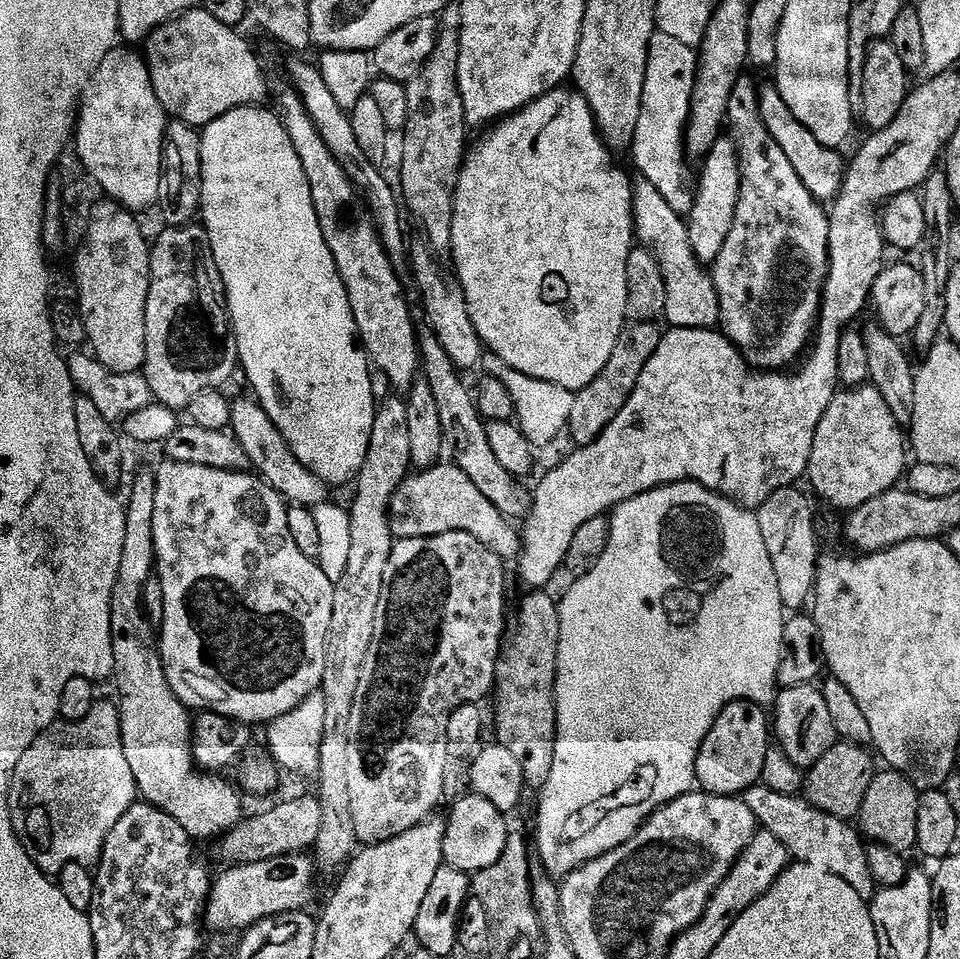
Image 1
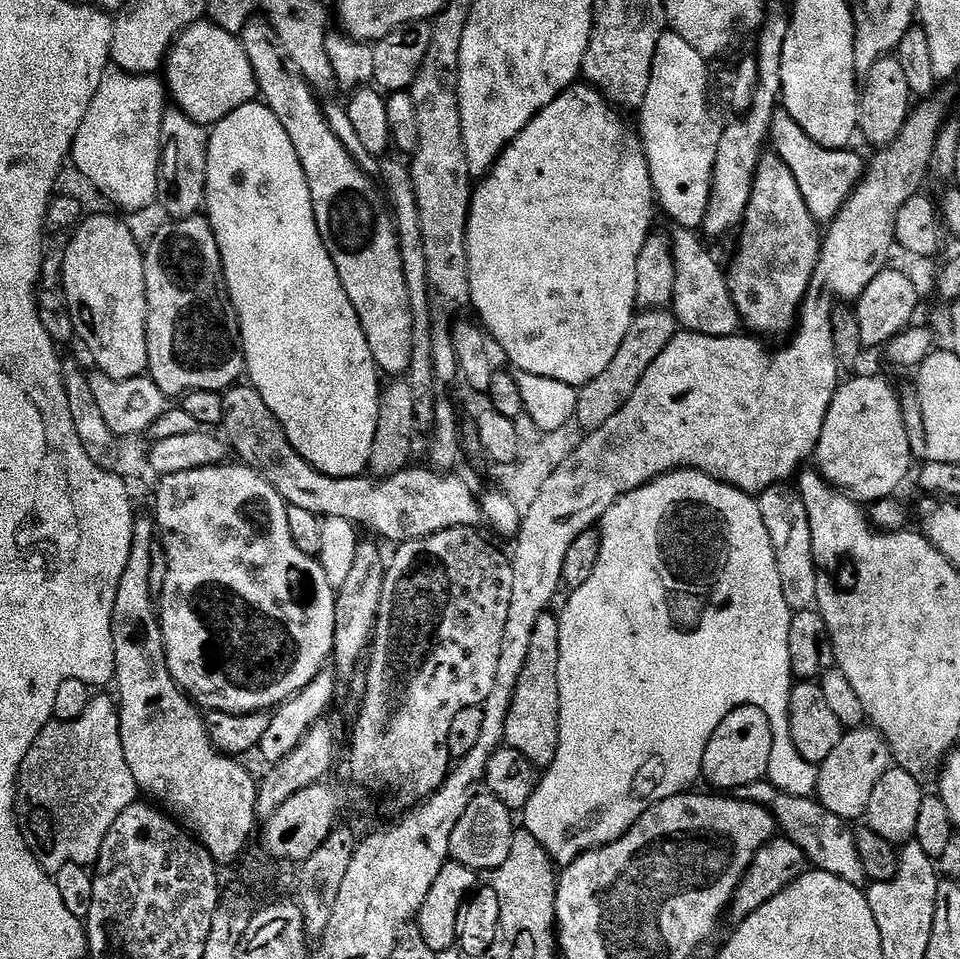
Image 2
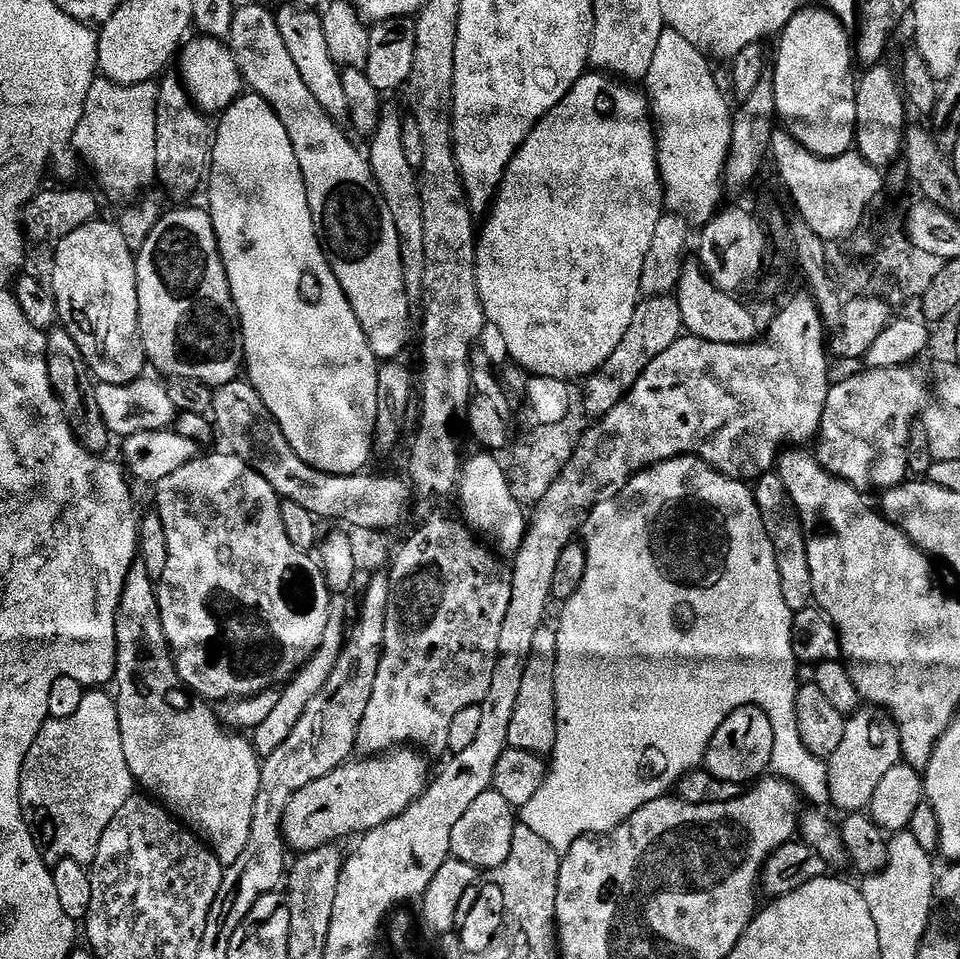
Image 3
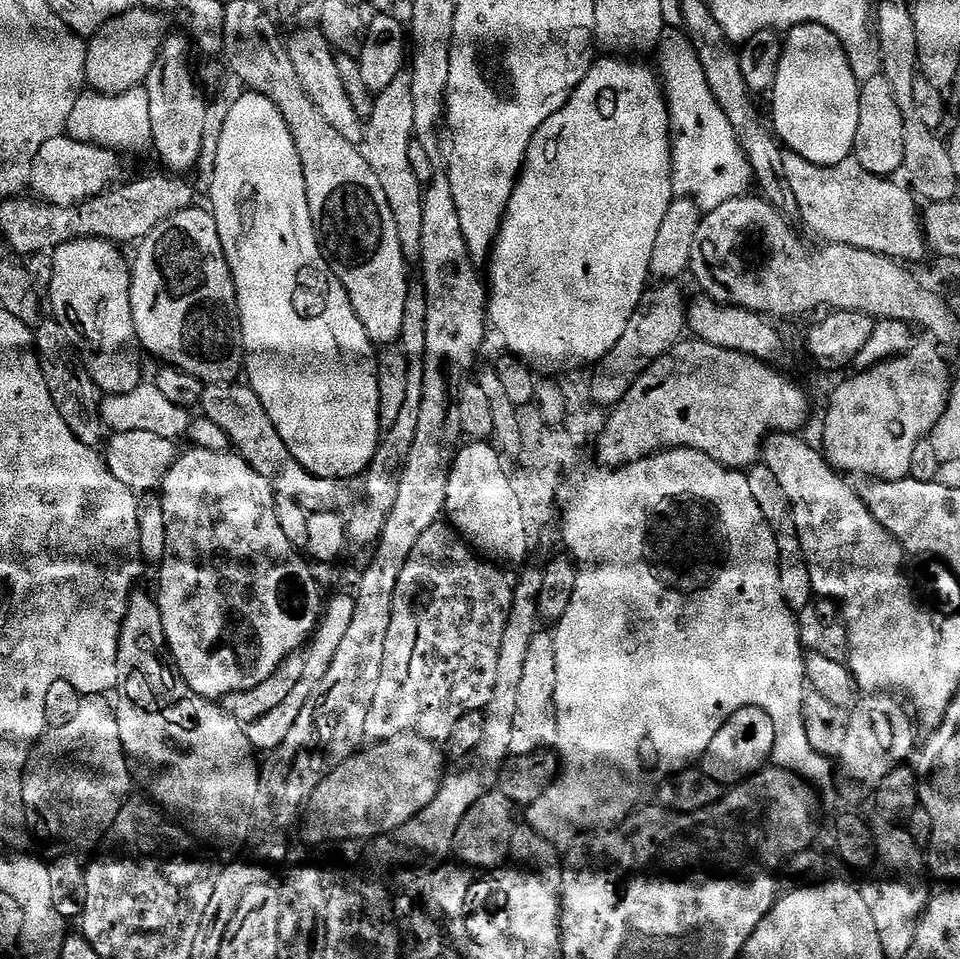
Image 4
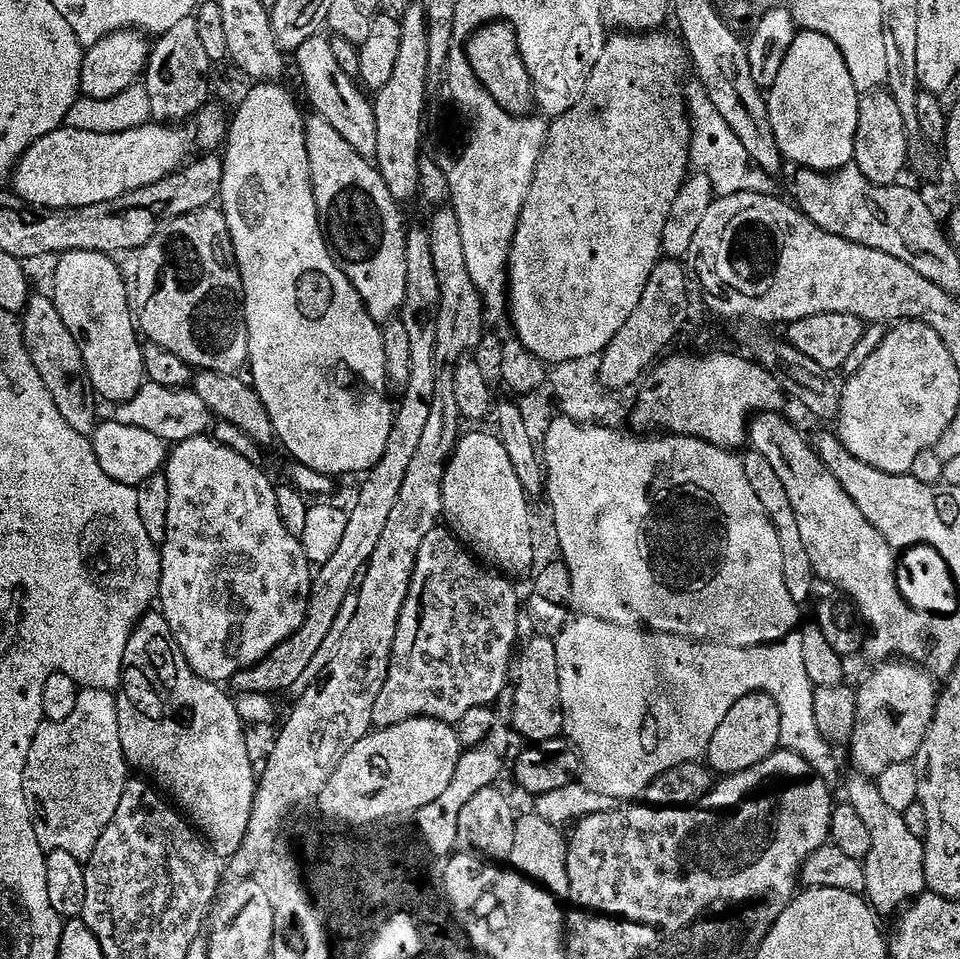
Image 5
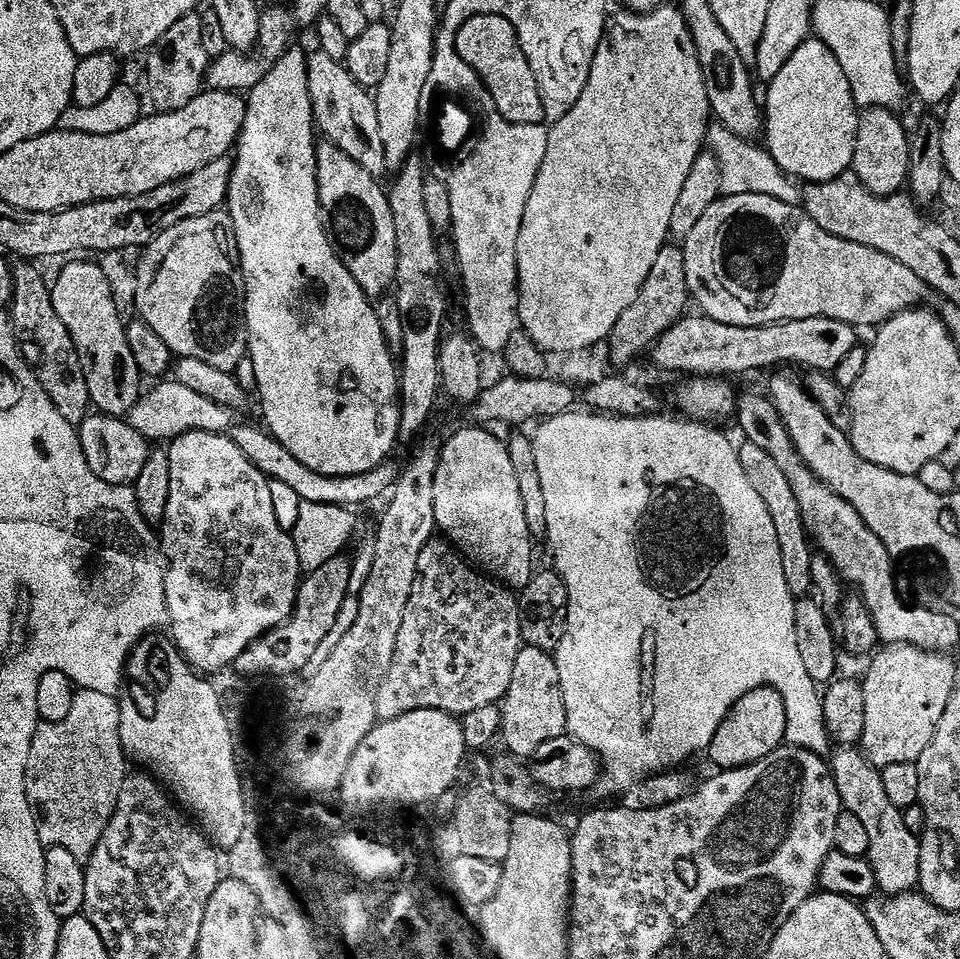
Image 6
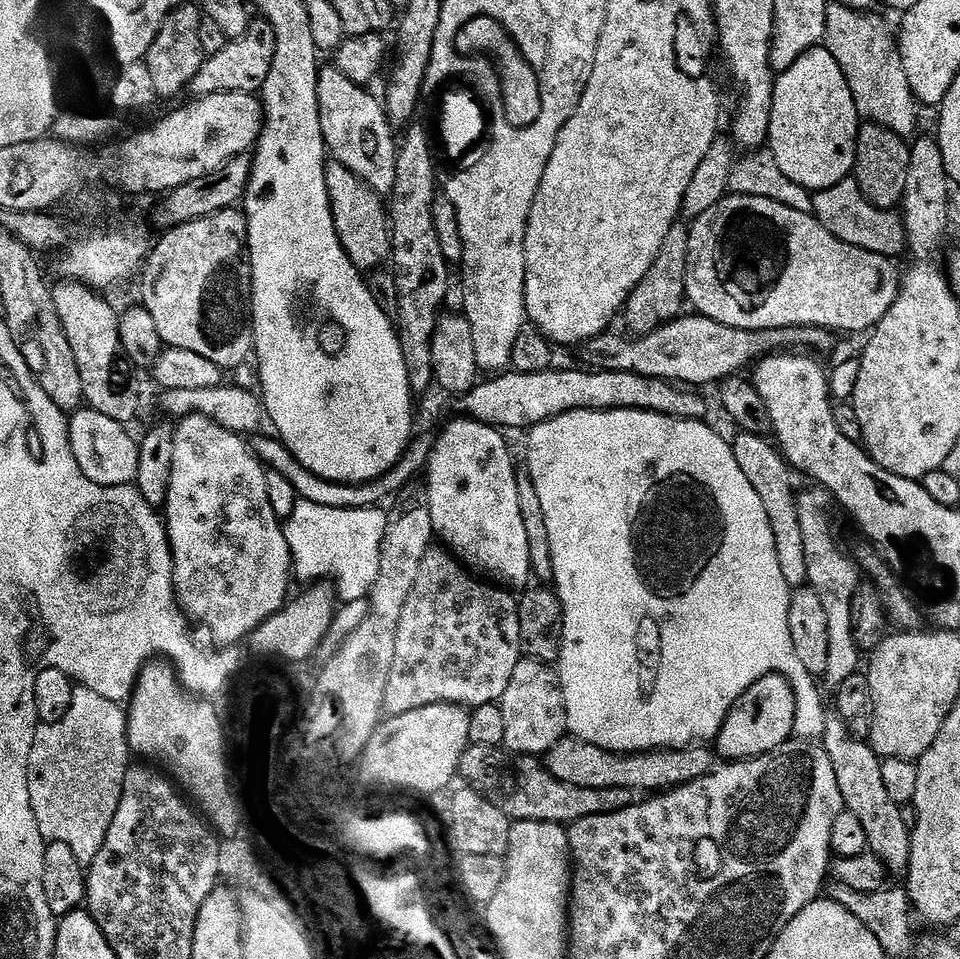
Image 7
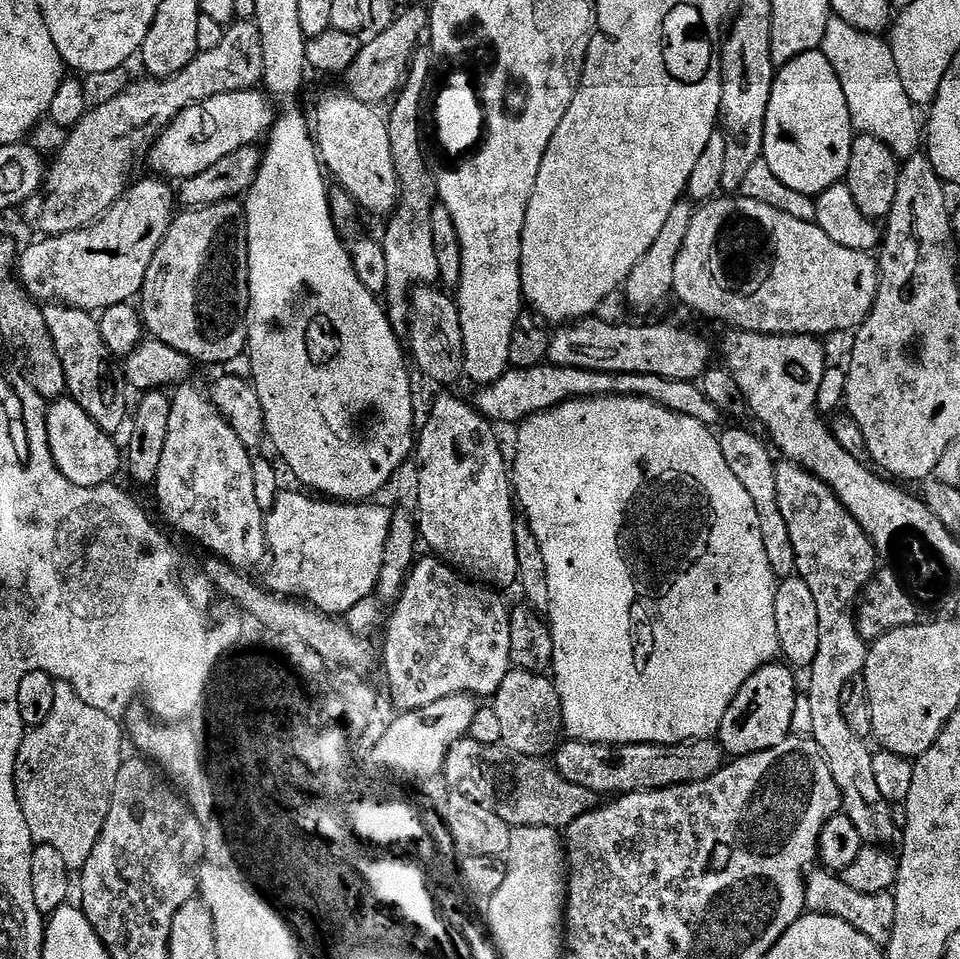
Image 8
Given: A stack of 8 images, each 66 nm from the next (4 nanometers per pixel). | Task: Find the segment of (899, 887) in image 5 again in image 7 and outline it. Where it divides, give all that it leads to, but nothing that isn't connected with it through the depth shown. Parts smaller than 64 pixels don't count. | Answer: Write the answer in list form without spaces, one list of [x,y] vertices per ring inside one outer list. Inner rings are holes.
[[[829,714],[826,718],[826,730],[822,737],[822,746],[826,750],[830,762],[834,762],[834,774],[838,777],[838,790],[842,790],[845,809],[852,812],[854,818],[858,818],[858,822],[862,822],[862,830],[866,830],[868,851],[884,863],[884,867],[888,869],[889,873],[907,873],[910,850],[912,849],[912,834],[902,822],[901,805],[892,801],[890,793],[886,791],[886,785],[882,782],[881,757],[877,756],[871,743],[865,742],[861,737],[855,735],[838,714]]]

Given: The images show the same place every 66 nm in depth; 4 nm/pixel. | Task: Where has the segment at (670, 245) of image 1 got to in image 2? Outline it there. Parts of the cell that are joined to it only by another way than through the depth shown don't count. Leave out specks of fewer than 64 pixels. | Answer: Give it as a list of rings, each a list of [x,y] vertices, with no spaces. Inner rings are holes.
[[[673,227],[671,231],[671,250],[676,273],[674,274],[674,292],[670,303],[670,311],[676,317],[677,325],[685,332],[697,332],[707,336],[737,335],[742,328],[740,315],[732,301],[732,295],[728,289],[728,277],[722,264],[720,268],[719,262],[712,257],[711,250],[703,244],[705,241],[693,229]]]

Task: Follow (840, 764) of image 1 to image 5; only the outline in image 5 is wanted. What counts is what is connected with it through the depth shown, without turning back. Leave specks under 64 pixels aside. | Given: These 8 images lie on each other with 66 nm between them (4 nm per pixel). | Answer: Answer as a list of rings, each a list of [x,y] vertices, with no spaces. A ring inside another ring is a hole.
[[[884,662],[879,665],[880,668],[868,681],[864,684],[864,689],[859,689],[856,698],[856,726],[854,734],[852,735],[852,743],[850,745],[850,751],[852,751],[852,764],[857,773],[862,776],[869,778],[878,778],[882,774],[882,770],[888,769],[890,766],[895,764],[906,764],[915,761],[916,755],[920,753],[920,747],[922,742],[926,738],[926,734],[930,730],[932,725],[932,719],[936,713],[936,701],[938,699],[938,680],[937,677],[933,676],[932,673],[927,672],[925,668],[920,667],[918,664],[911,662]]]

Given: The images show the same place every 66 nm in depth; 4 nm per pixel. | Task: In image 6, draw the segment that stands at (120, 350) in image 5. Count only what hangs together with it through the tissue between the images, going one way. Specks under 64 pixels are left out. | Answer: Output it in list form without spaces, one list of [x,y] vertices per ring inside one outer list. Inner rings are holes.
[[[76,258],[68,264],[60,272],[60,277],[57,278],[56,284],[51,285],[52,301],[54,302],[54,310],[58,310],[58,318],[62,318],[62,322],[66,322],[66,330],[70,330],[70,338],[74,338],[74,346],[78,350],[78,358],[82,362],[82,374],[86,374],[86,386],[90,386],[90,398],[92,399],[93,409],[97,413],[105,416],[114,416],[117,418],[127,417],[128,412],[134,405],[139,402],[142,395],[142,387],[140,388],[140,382],[142,382],[142,375],[138,368],[138,364],[135,362],[134,353],[130,348],[130,342],[127,341],[127,327],[126,320],[120,317],[120,308],[116,305],[116,296],[112,293],[112,284],[108,281],[108,276],[99,268],[96,264],[91,264],[91,259],[88,258]]]

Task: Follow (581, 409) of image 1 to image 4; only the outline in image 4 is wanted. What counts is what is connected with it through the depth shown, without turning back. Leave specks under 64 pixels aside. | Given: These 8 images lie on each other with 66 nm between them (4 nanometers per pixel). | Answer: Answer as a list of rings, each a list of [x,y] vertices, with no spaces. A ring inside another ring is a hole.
[[[660,282],[649,287],[640,300],[638,310],[626,322],[626,330],[618,342],[614,342],[614,350],[610,350],[595,365],[592,377],[593,400],[601,408],[608,410],[626,398],[630,386],[642,378],[642,374],[655,360],[685,339],[688,327],[688,304],[684,300],[684,292],[676,282]]]

